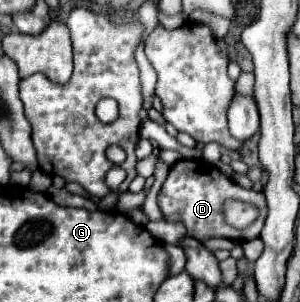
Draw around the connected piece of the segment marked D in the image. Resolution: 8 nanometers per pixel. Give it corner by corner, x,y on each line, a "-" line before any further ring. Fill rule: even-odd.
179,160
171,166
169,176
159,190
159,208
165,214
165,220
183,222
187,226
189,236
193,236
197,240
203,240
203,238
209,238
209,236
229,238
229,240
235,240
235,242
245,242
245,240
259,238
265,216
267,216
267,206
265,206
263,192
241,188
237,182
227,180
227,176
223,176
217,170
217,166
207,164
205,160
-
229,198
237,198
239,202
251,202
259,210
259,218
243,230
235,230
233,226
227,226
227,222
223,218
223,206

